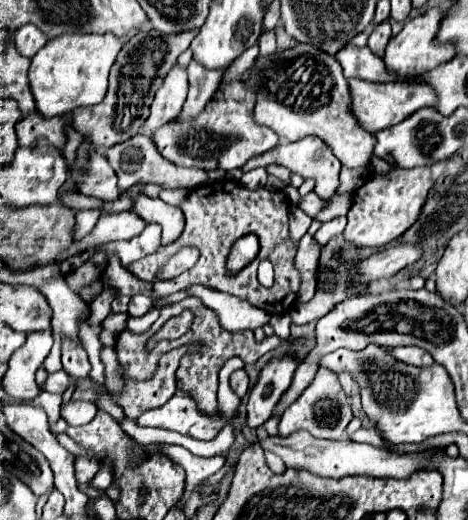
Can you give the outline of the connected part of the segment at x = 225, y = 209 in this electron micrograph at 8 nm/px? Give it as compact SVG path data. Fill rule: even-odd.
M223 180L223 182L213 182L213 184L195 188L193 192L187 194L187 198L179 204L179 208L185 216L183 234L173 244L163 246L155 254L125 266L125 270L135 274L139 280L153 284L151 298L165 298L165 296L185 290L193 284L201 284L201 286L207 286L207 288L213 288L219 292L227 292L241 300L247 300L255 308L265 310L267 314L283 314L285 310L287 312L291 310L291 306L297 300L297 292L299 292L299 272L293 268L293 258L295 258L297 248L289 242L289 226L287 226L289 198L285 192L267 190L267 188L249 190L235 180ZM245 234L255 234L259 238L259 246L261 246L259 256L249 266L245 266L237 276L229 276L225 272L229 248L233 246L233 242L237 238L241 238ZM183 246L197 246L201 250L197 264L191 270L183 272L181 276L177 276L169 282L155 282L155 274L163 266L163 262L167 262ZM263 258L269 258L273 264L273 270L275 270L275 282L271 288L265 288L257 282L257 264Z

